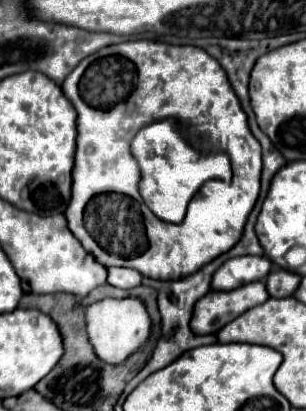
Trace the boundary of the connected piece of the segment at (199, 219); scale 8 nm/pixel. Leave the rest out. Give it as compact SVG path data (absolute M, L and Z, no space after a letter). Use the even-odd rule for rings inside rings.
M136 39L136 41L110 45L108 51L100 51L100 55L116 55L116 57L102 57L94 61L80 79L80 91L64 91L64 95L70 99L70 103L78 113L78 149L76 149L76 163L72 175L74 183L72 183L72 199L66 209L68 229L80 239L84 249L90 251L96 257L96 261L102 263L104 267L112 267L112 265L130 267L150 279L182 279L184 275L192 275L192 271L198 271L200 267L208 265L218 255L230 251L242 237L246 219L260 193L260 173L262 173L260 143L248 127L248 119L240 107L236 93L230 87L226 71L204 49L192 45L170 45L152 39ZM168 117L174 117L180 123L180 133L188 139L188 143L192 143L192 147L196 147L196 151L200 153L220 151L230 155L232 173L234 173L232 183L222 183L222 181L218 185L210 185L210 181L204 183L200 191L192 197L184 221L178 225L158 219L148 209L148 205L140 195L140 169L134 155L130 155L130 143L134 135L144 125Z

